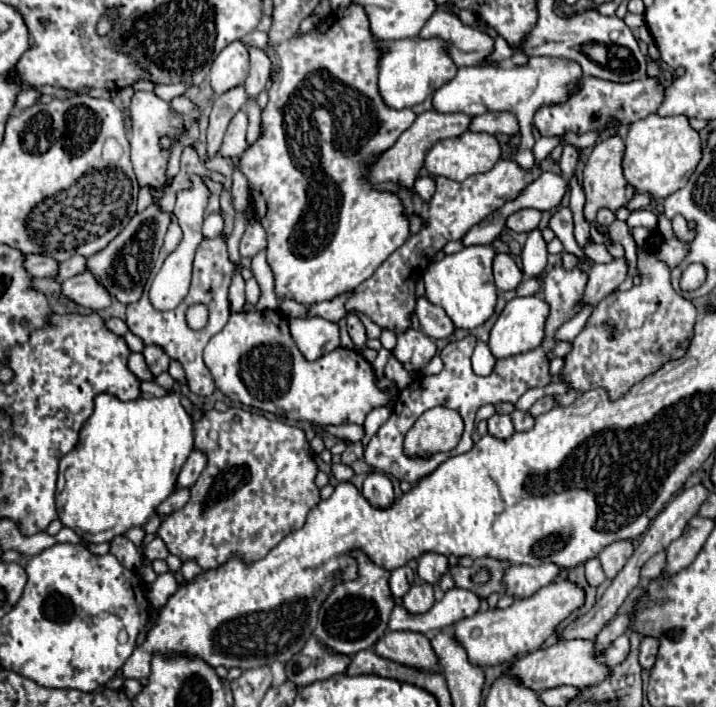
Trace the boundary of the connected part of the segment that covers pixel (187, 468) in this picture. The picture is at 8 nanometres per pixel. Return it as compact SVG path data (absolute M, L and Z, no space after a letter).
M193 450L193 452L189 454L187 462L183 464L183 468L181 468L179 476L177 476L177 486L175 486L175 490L191 488L191 486L193 486L193 482L199 478L201 470L205 468L205 462L207 462L205 454L203 454L203 452L199 452L199 450Z

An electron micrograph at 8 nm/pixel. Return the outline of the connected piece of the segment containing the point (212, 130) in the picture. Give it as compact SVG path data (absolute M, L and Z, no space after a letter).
M237 86L215 100L209 116L209 128L207 128L207 160L211 160L219 152L227 124L243 108L245 102L247 102L247 94L243 86Z

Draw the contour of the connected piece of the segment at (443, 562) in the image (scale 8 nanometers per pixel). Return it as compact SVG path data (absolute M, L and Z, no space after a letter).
M423 554L419 558L419 568L417 574L429 584L437 584L439 578L447 572L447 556L443 554Z

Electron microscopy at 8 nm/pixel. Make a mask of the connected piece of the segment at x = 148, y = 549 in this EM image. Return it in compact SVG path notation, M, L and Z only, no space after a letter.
M155 536L155 538L143 548L143 552L145 552L145 556L147 556L149 560L157 560L157 558L167 558L167 556L169 556L169 550L167 550L165 542L163 542L159 536Z

